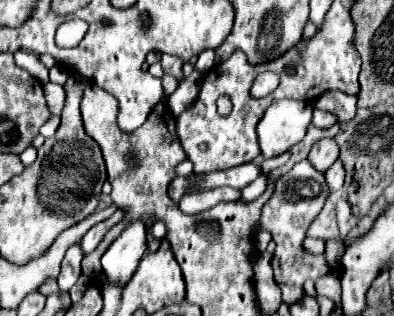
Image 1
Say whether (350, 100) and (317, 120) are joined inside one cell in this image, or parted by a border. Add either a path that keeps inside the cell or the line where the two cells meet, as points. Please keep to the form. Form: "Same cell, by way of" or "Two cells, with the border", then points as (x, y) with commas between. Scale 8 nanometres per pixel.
Two cells, with the border (313, 108), (318, 108), (333, 113), (333, 115), (337, 117), (338, 123)

